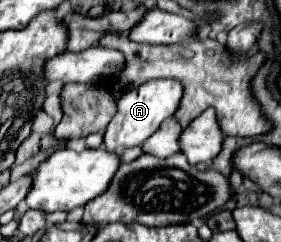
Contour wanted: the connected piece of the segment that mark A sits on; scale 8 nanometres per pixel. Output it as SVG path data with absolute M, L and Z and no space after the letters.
M147 80L145 84L125 92L117 102L117 114L113 116L113 120L105 130L103 136L105 150L121 152L125 148L141 146L159 128L163 120L173 116L175 108L179 106L179 96L181 96L181 84L177 80Z

